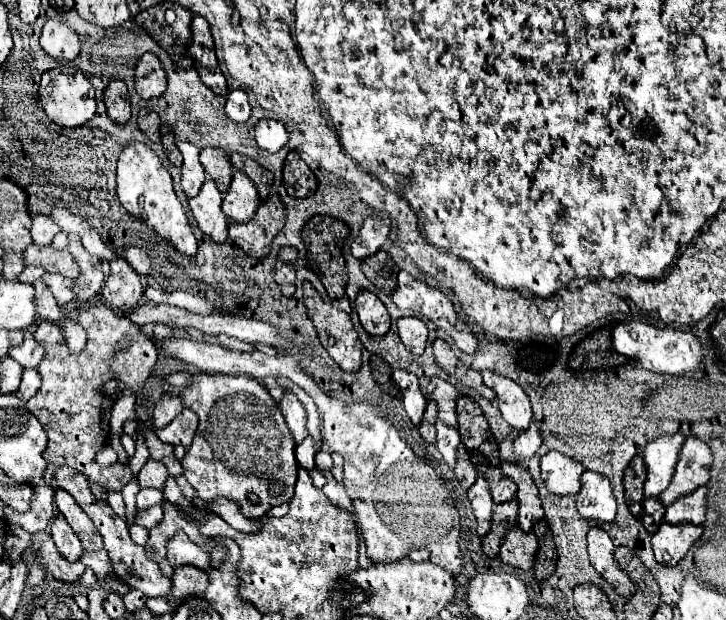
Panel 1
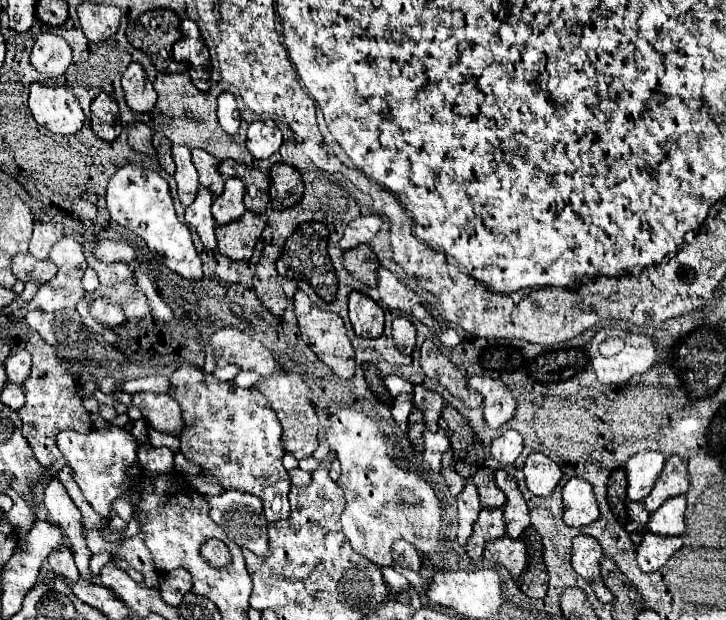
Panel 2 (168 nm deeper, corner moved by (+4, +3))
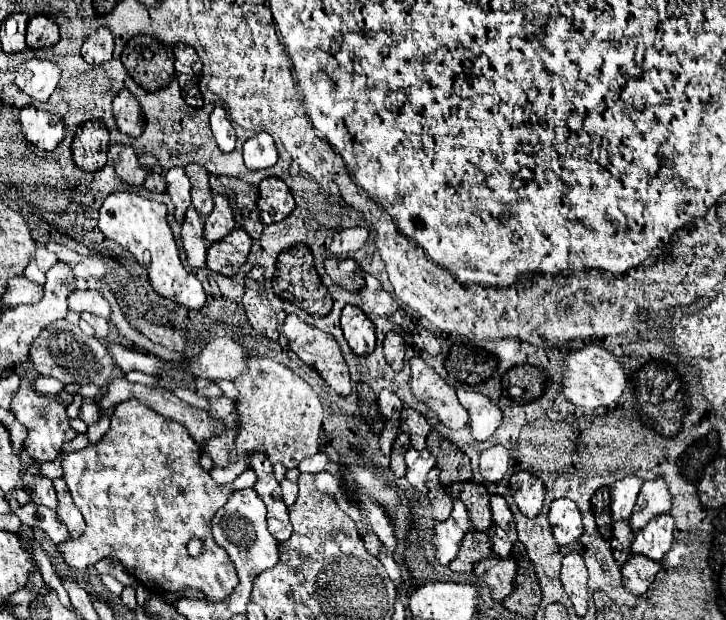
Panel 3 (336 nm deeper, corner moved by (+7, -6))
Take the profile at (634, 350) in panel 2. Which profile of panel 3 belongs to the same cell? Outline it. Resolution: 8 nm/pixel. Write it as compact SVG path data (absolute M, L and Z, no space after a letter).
M586 345L584 349L570 353L566 357L566 373L562 383L564 383L564 395L568 401L580 407L596 409L602 405L616 403L624 393L624 389L628 387L628 377L620 359L614 353L610 353L600 345Z

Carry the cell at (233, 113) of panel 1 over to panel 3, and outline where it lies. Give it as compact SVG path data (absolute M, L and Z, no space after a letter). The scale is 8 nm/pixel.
M214 107L212 115L210 115L210 125L212 125L212 133L216 137L216 143L218 147L224 151L224 153L230 153L234 151L234 141L236 141L236 133L234 133L234 127L226 115L226 111L222 107Z

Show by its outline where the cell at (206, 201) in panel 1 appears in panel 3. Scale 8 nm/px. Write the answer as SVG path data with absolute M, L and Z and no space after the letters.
M192 205L186 211L186 219L182 223L182 241L184 249L188 255L188 263L196 269L206 267L206 251L208 251L208 241L204 239L204 227L200 221L200 215L192 209Z

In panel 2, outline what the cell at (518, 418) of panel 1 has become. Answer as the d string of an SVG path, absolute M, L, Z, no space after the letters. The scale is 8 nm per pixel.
M473 376L467 380L467 388L483 396L483 420L489 428L501 428L515 414L515 398L503 382L487 376Z

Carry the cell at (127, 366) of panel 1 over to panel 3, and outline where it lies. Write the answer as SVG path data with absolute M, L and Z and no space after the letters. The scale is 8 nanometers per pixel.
M22 381L16 397L12 399L12 411L16 419L28 429L28 437L24 439L24 451L34 459L34 461L54 461L58 457L60 447L66 441L72 441L78 433L70 427L70 417L66 415L66 407L58 403L54 397L38 393L30 381Z

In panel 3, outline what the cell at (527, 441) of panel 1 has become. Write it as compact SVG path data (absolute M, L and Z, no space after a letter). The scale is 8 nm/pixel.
M492 445L480 455L480 475L484 481L498 483L506 475L510 465L510 453L504 445Z

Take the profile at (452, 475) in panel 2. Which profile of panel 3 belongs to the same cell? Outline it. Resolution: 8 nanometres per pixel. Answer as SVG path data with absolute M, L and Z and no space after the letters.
M436 467L428 473L426 487L428 487L428 497L430 497L430 503L432 503L432 509L434 509L432 517L436 521L444 521L452 513L452 497L448 497L448 491L440 485Z

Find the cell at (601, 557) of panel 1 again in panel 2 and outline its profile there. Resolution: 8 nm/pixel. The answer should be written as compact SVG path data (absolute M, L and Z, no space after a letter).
M575 536L573 538L573 550L571 550L571 566L573 570L583 576L599 602L607 604L613 600L611 592L607 592L607 588L603 588L603 578L601 578L601 566L599 560L603 558L603 552L599 548L599 544L595 544L595 540L591 540L591 536Z

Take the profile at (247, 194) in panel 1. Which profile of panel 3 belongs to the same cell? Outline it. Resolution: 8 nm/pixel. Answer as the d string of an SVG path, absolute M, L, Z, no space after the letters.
M216 195L214 197L214 209L208 215L208 221L204 223L204 237L208 241L220 241L236 227L232 217L232 207L228 205L226 197Z

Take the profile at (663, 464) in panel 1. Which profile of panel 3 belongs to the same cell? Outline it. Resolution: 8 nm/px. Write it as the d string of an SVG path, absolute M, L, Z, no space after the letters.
M630 473L612 485L612 519L614 521L630 519L642 483L644 481L638 475Z

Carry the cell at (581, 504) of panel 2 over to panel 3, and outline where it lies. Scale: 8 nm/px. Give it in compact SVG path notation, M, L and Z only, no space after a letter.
M566 497L556 499L550 505L548 519L552 525L552 535L558 545L568 545L580 539L580 533L584 533L582 513L572 499L566 499Z

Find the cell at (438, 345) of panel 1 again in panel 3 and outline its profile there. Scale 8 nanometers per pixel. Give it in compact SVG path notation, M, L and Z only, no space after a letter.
M420 357L410 359L412 377L410 385L414 395L430 405L440 421L450 429L462 429L468 425L468 413L464 413L464 407L456 401L456 389L452 389L444 379L438 377L434 369L428 367L428 363Z

